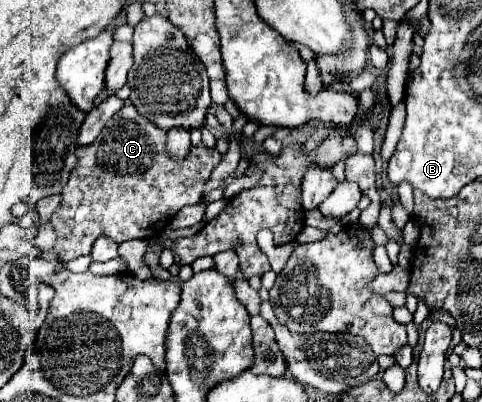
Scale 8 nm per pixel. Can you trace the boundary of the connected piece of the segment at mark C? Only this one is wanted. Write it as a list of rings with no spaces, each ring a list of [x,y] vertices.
[[[126,104],[120,112],[112,116],[112,120],[108,120],[104,132],[100,132],[94,144],[76,150],[76,168],[72,168],[70,180],[60,192],[62,202],[50,218],[58,236],[54,252],[60,260],[68,262],[78,256],[90,254],[92,244],[100,236],[108,236],[118,244],[132,238],[156,238],[156,228],[164,226],[184,206],[196,204],[200,200],[202,186],[222,160],[222,154],[216,148],[206,148],[204,144],[198,144],[190,146],[190,152],[184,160],[168,160],[168,156],[164,156],[166,134],[168,130],[156,128],[156,124],[144,120],[144,116],[140,116],[140,112],[136,112],[132,104]]]

